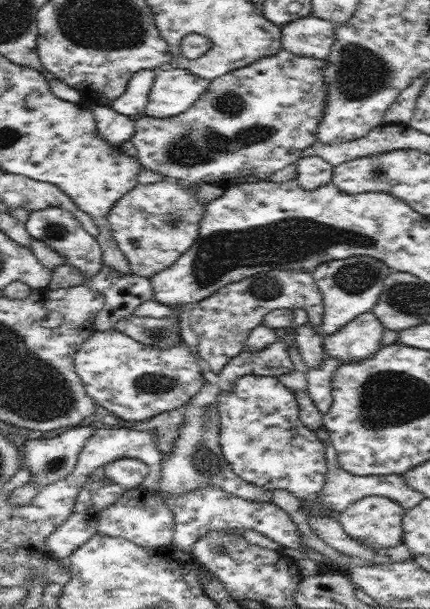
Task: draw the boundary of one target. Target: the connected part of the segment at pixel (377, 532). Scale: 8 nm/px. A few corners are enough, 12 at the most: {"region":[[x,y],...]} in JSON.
{"region":[[368,496],[337,513],[371,549],[403,543],[405,508]]}

